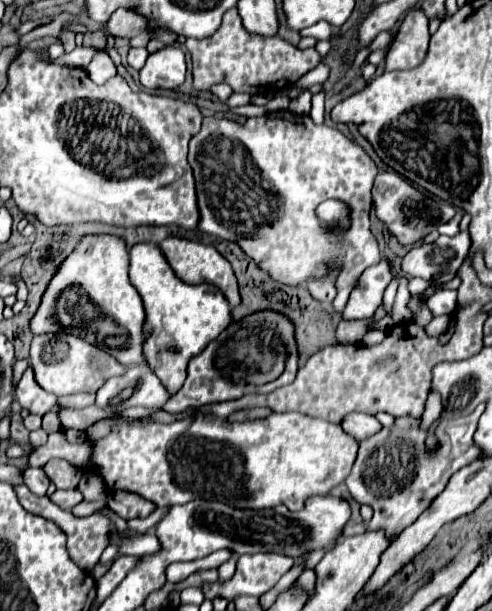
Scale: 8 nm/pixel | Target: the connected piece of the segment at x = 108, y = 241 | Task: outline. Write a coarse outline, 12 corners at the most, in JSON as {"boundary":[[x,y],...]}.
{"boundary":[[82,236],[30,320],[56,332],[54,304],[80,286],[128,340],[98,342],[118,362],[142,362],[144,308],[128,280],[126,240]]}

